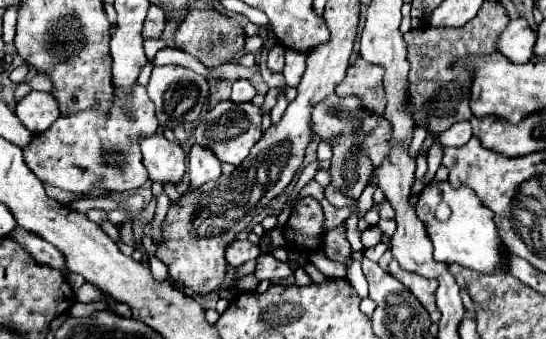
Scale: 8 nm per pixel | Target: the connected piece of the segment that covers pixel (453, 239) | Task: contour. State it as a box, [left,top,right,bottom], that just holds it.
[415,181,507,273]

